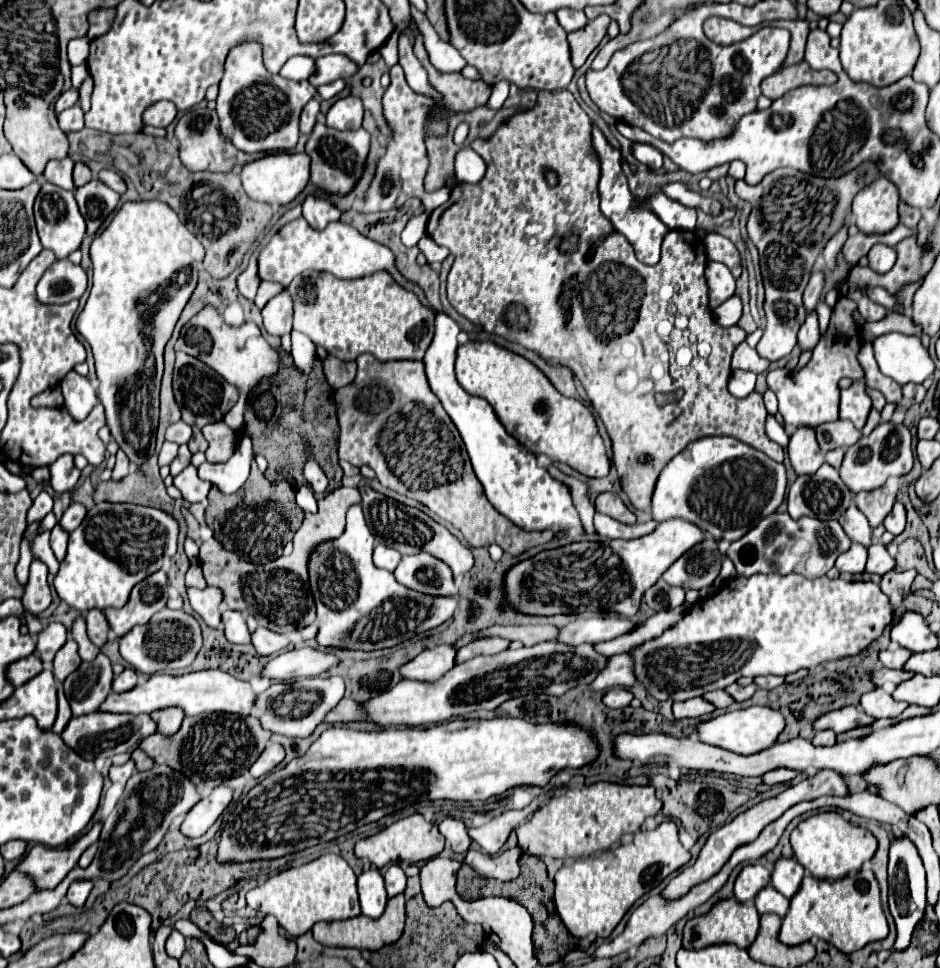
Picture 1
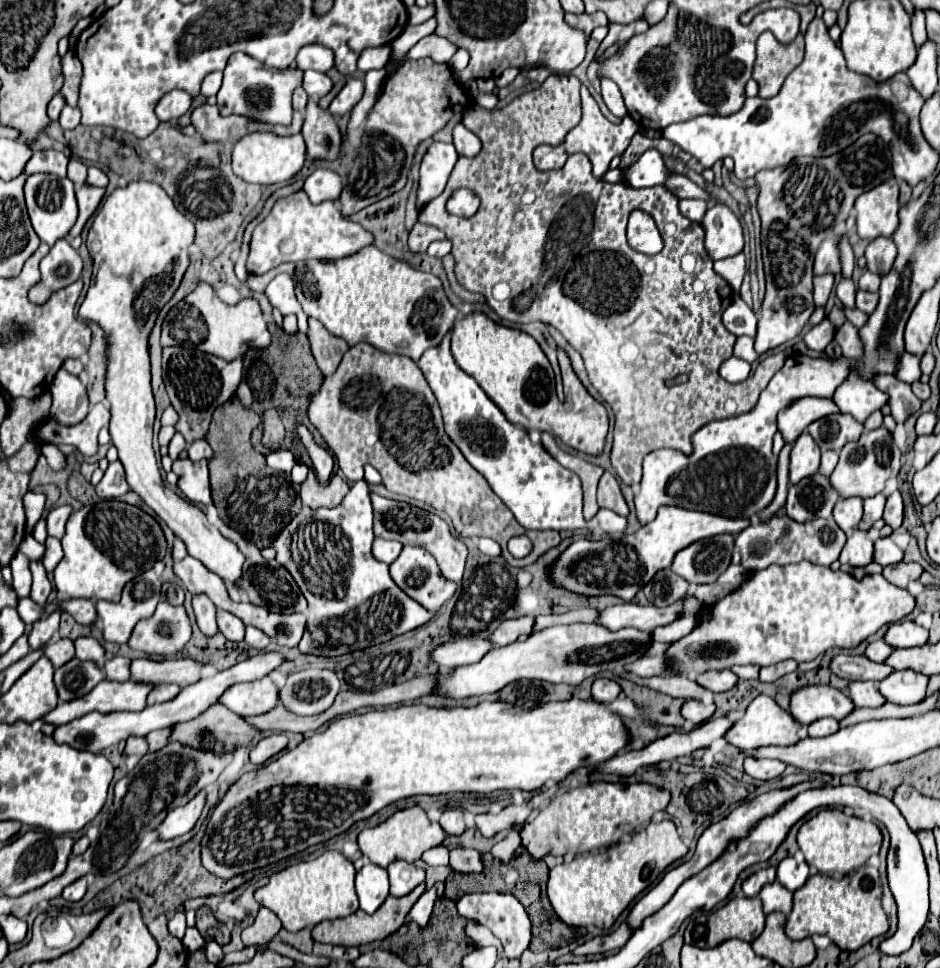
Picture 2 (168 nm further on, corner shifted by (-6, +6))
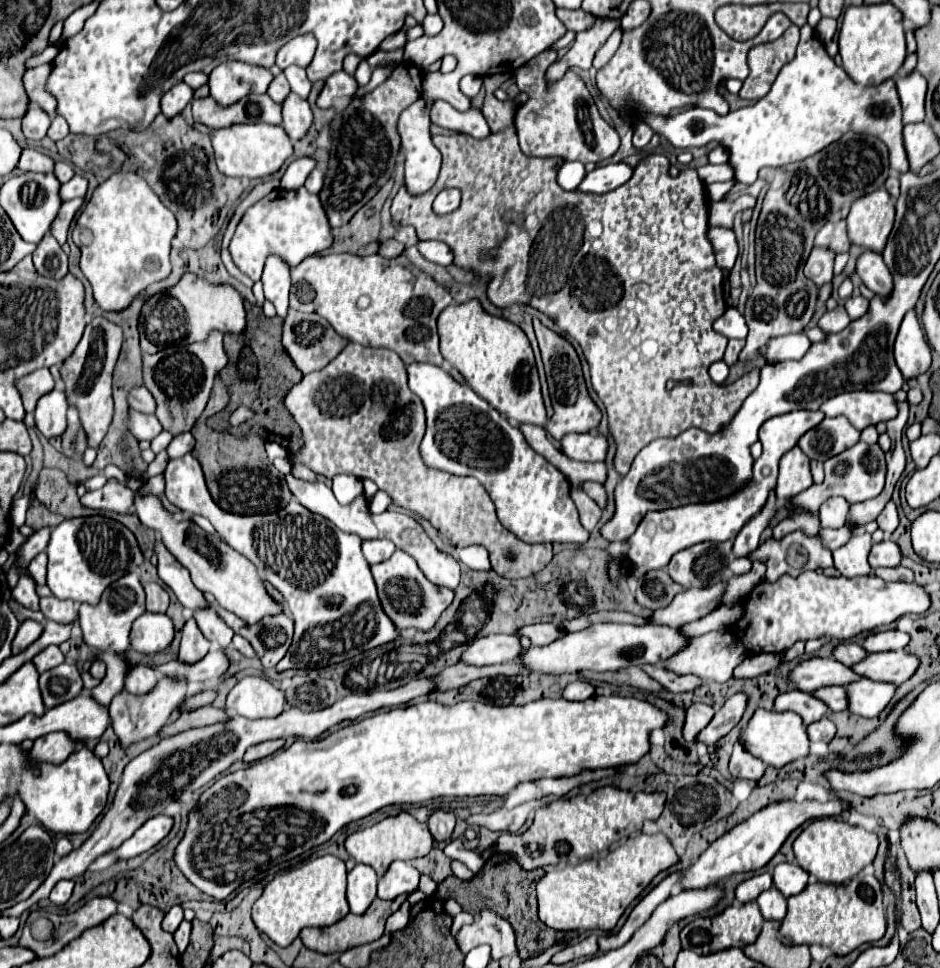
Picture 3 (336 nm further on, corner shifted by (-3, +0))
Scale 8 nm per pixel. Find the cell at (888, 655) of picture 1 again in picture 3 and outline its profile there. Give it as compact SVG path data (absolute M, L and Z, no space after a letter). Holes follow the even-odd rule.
M839 643L831 653L833 659L837 659L839 663L843 663L847 667L851 667L851 663L859 663L859 659L863 659L863 655L867 655L867 653L857 643Z

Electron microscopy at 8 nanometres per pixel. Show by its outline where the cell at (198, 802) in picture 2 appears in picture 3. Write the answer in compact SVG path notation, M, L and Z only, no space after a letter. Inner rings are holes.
M157 815L157 817L151 817L147 823L143 823L121 847L117 849L111 849L109 853L117 855L117 859L131 859L131 857L137 857L139 853L155 847L169 831L171 831L171 817L167 815Z

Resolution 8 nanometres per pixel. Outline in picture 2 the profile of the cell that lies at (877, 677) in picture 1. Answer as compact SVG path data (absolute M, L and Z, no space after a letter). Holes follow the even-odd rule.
M854 655L834 657L830 663L830 669L838 677L844 677L850 681L882 681L890 673L894 673L894 669L890 669L884 663L876 663L876 661L870 661L868 657L854 657Z

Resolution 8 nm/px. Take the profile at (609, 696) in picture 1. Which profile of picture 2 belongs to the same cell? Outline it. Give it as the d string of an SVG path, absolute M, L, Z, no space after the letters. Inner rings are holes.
M596 679L592 685L592 695L600 703L612 703L622 693L622 687L612 679Z

